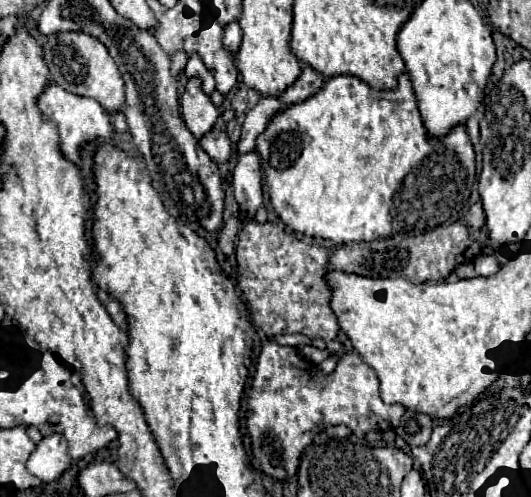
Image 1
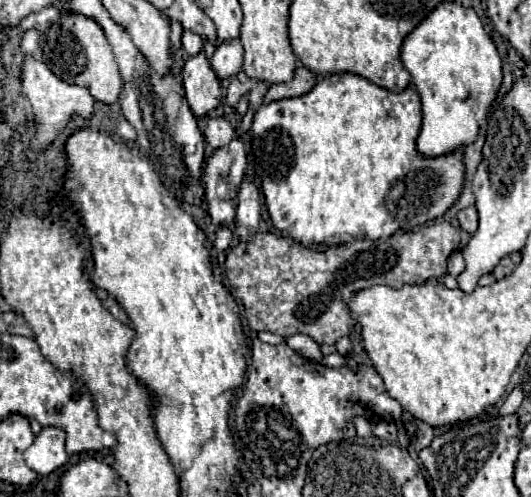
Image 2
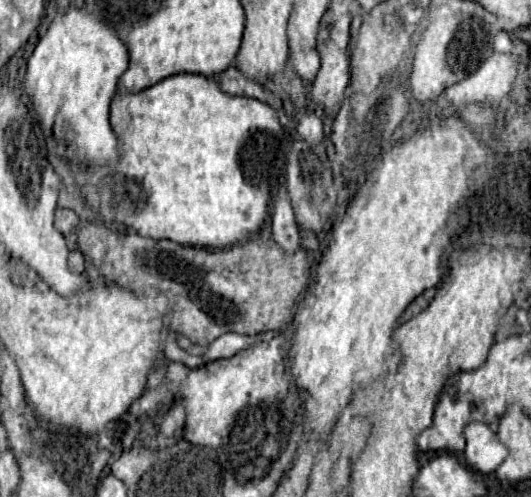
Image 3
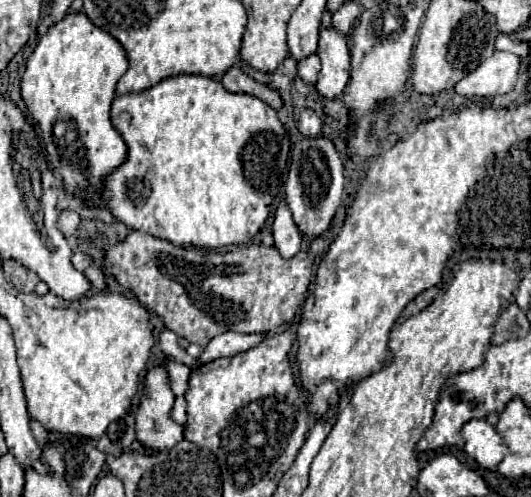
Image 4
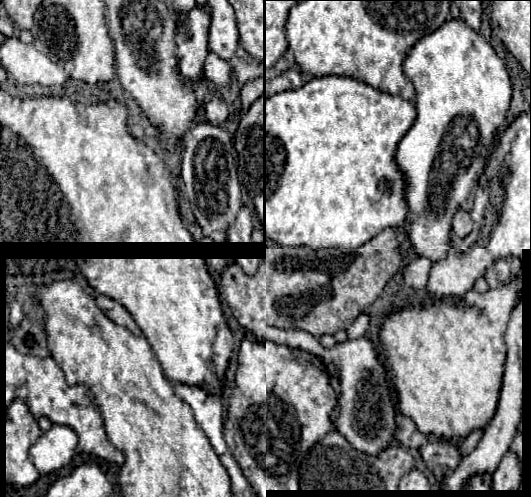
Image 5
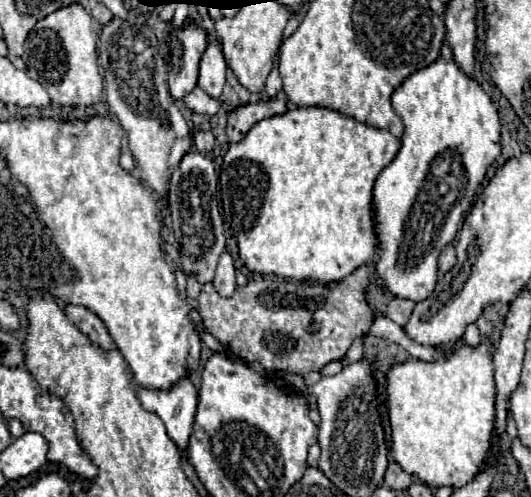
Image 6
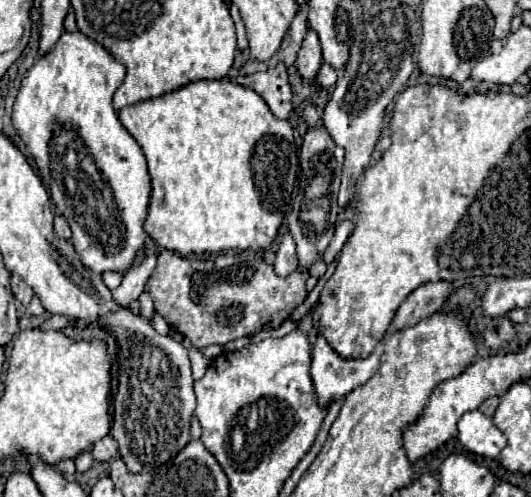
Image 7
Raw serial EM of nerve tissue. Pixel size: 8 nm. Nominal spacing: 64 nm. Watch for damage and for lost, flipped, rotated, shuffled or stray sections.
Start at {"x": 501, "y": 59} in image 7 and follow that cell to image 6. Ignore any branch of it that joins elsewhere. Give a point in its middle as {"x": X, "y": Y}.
{"x": 15, "y": 88}

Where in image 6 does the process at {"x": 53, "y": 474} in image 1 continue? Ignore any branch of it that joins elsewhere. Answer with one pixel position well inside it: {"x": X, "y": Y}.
{"x": 27, "y": 454}

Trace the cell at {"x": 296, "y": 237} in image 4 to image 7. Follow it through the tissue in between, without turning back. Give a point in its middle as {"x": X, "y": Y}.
{"x": 285, "y": 263}

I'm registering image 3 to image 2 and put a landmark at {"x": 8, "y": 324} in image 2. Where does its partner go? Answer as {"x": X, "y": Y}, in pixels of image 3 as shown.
{"x": 522, "y": 324}

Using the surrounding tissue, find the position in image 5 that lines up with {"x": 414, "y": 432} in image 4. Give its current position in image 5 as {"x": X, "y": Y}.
{"x": 122, "y": 442}

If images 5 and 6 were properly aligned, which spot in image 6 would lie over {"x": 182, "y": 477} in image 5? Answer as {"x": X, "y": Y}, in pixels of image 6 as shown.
{"x": 150, "y": 490}

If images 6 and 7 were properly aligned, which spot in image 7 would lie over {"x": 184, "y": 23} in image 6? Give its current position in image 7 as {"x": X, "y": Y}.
{"x": 335, "y": 0}

